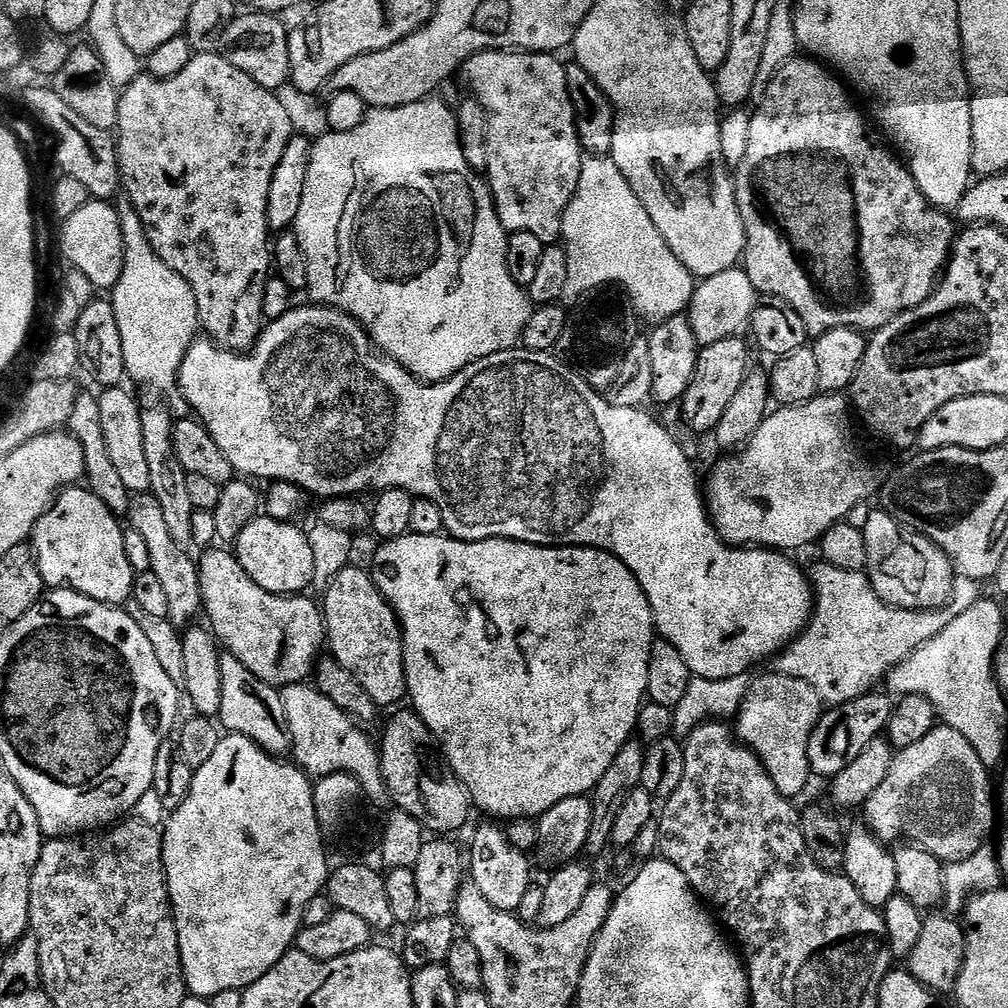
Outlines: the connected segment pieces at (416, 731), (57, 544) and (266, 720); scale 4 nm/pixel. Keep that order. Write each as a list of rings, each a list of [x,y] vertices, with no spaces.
[[[415,711],[396,712],[388,720],[388,725],[384,728],[384,741],[379,741],[380,765],[382,774],[386,778],[388,795],[391,803],[397,809],[406,811],[420,820],[424,828],[432,834],[456,834],[459,828],[464,828],[468,824],[468,819],[474,813],[472,795],[464,783],[456,777],[454,770],[448,765],[448,760],[444,756],[444,749],[436,741],[436,735],[422,722],[422,718],[417,716]]]
[[[84,486],[65,488],[53,499],[51,507],[42,514],[30,537],[30,547],[36,553],[38,568],[45,585],[49,589],[71,588],[84,596],[94,598],[103,604],[124,606],[132,600],[132,587],[138,575],[130,566],[130,558],[126,558],[124,545],[125,529],[120,528],[121,521],[92,492]]]
[[[221,655],[222,662],[222,710],[218,723],[225,733],[250,738],[265,752],[284,758],[293,751],[290,722],[286,722],[286,706],[282,706],[281,689],[272,688],[258,674],[250,674],[238,658]]]

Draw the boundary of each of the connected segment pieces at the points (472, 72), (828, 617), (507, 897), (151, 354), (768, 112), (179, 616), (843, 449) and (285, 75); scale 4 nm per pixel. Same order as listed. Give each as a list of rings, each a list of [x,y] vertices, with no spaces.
[[[489,50],[462,65],[462,77],[471,95],[488,115],[488,170],[492,200],[505,232],[535,234],[545,246],[555,244],[564,231],[564,212],[578,190],[586,156],[576,129],[576,111],[570,102],[567,67],[547,52]]]
[[[819,562],[810,568],[810,579],[814,585],[814,611],[808,625],[803,632],[775,657],[775,671],[782,676],[790,678],[802,678],[804,682],[810,682],[818,690],[821,701],[825,705],[835,706],[845,704],[859,696],[865,696],[877,687],[876,684],[887,677],[888,672],[898,662],[902,662],[922,642],[930,642],[934,634],[946,630],[958,614],[966,614],[974,602],[982,599],[981,581],[965,576],[956,576],[952,581],[952,593],[948,603],[943,608],[900,608],[896,604],[887,604],[874,590],[874,586],[868,580],[864,572],[851,572],[842,570],[838,566],[827,562]]]
[[[488,823],[492,824],[478,825],[472,836],[472,852],[470,848],[466,856],[470,880],[478,886],[478,890],[482,890],[482,895],[490,901],[490,906],[515,913],[534,883],[532,864],[528,861],[530,856],[508,840],[507,831],[499,823]]]
[[[121,199],[118,211],[124,235],[124,265],[110,299],[114,318],[118,318],[118,334],[122,334],[126,376],[129,381],[157,392],[176,420],[187,420],[193,410],[180,393],[180,367],[201,331],[198,306],[186,281],[154,254],[132,203]]]
[[[797,58],[788,64],[783,64],[774,74],[768,87],[763,89],[761,96],[764,97],[752,112],[750,143],[746,149],[746,158],[742,158],[739,168],[734,172],[736,201],[738,210],[742,214],[746,234],[742,269],[749,275],[757,293],[764,296],[777,296],[782,298],[782,302],[790,302],[790,306],[798,310],[798,318],[802,318],[806,330],[813,337],[821,336],[824,332],[835,328],[856,328],[859,332],[871,334],[876,329],[889,324],[894,318],[898,318],[898,314],[916,308],[922,302],[929,300],[936,290],[936,285],[948,263],[952,243],[958,235],[958,228],[952,225],[953,217],[945,209],[934,207],[924,197],[907,167],[895,155],[892,157],[872,137],[863,114],[852,105],[847,91],[849,92],[849,89],[845,81],[815,59]]]
[[[151,491],[137,492],[129,499],[126,520],[131,528],[138,530],[138,534],[142,534],[147,548],[150,549],[151,572],[160,579],[170,605],[168,619],[176,626],[191,625],[195,621],[192,619],[196,615],[199,617],[204,607],[197,557],[195,555],[192,557],[188,553],[189,549],[185,545],[179,544],[174,538],[174,534],[170,534],[169,528],[166,527],[166,513],[162,511],[158,498],[154,498]]]
[[[821,394],[805,404],[777,407],[764,419],[762,426],[758,426],[758,430],[752,435],[750,442],[739,449],[738,454],[725,455],[728,456],[725,460],[717,462],[716,469],[708,476],[708,484],[706,480],[706,503],[708,515],[711,516],[717,532],[726,543],[733,546],[763,546],[769,550],[804,548],[807,544],[812,543],[815,545],[835,524],[847,521],[851,517],[848,515],[863,500],[868,500],[871,496],[873,499],[877,495],[882,484],[882,475],[880,476],[879,470],[866,457],[860,456],[859,450],[854,445],[848,444],[848,412],[850,416],[850,400],[844,394]]]
[[[248,10],[237,15],[234,22],[222,34],[219,55],[230,62],[230,66],[238,66],[242,74],[254,78],[258,86],[280,90],[283,84],[289,83],[292,71],[290,70],[290,42],[288,41],[289,29],[279,15],[269,14],[259,10]]]

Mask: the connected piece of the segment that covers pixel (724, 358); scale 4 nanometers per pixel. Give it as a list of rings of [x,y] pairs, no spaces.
[[[735,335],[722,338],[713,345],[701,347],[698,354],[698,366],[690,386],[686,390],[682,401],[684,416],[692,428],[700,432],[711,433],[718,426],[727,404],[738,394],[738,386],[748,377],[750,365],[748,365],[748,344],[743,340],[743,335]]]

